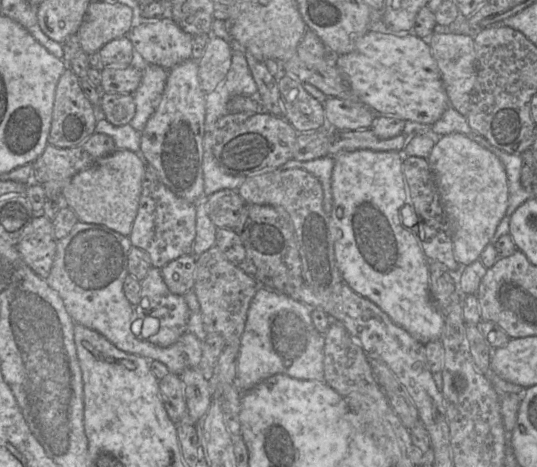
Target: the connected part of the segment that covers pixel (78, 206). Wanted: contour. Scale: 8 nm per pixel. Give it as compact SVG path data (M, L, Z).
M117 149L72 177L61 191L64 204L75 212L80 222L103 225L129 238L138 211L145 166L146 162L140 153Z

